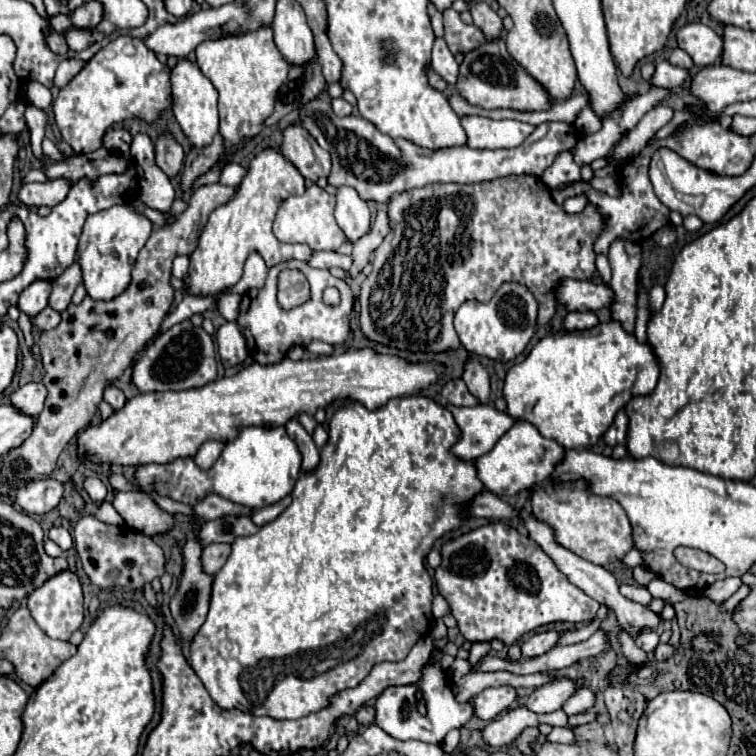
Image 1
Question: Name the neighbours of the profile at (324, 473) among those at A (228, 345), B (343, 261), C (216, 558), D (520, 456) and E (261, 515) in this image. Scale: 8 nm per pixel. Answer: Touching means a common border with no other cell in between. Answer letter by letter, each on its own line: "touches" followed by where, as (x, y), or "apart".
A: apart
B: apart
C: touches (225, 560)
D: touches (477, 476)
E: touches (279, 513)

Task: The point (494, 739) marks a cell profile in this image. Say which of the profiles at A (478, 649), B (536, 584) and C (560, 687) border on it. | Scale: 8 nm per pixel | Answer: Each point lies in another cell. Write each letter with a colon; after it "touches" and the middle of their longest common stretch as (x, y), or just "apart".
A: apart
B: apart
C: touches (536, 712)

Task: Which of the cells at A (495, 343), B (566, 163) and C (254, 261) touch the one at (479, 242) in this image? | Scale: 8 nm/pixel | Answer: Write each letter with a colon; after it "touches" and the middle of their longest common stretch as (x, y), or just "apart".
A: touches (489, 300)
B: touches (545, 183)
C: apart

